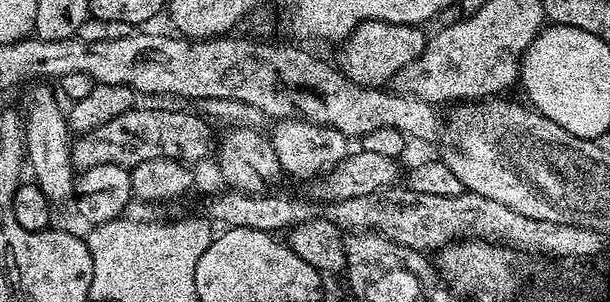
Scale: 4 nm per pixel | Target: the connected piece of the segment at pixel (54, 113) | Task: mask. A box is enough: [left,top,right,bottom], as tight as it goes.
[22,84,74,204]

